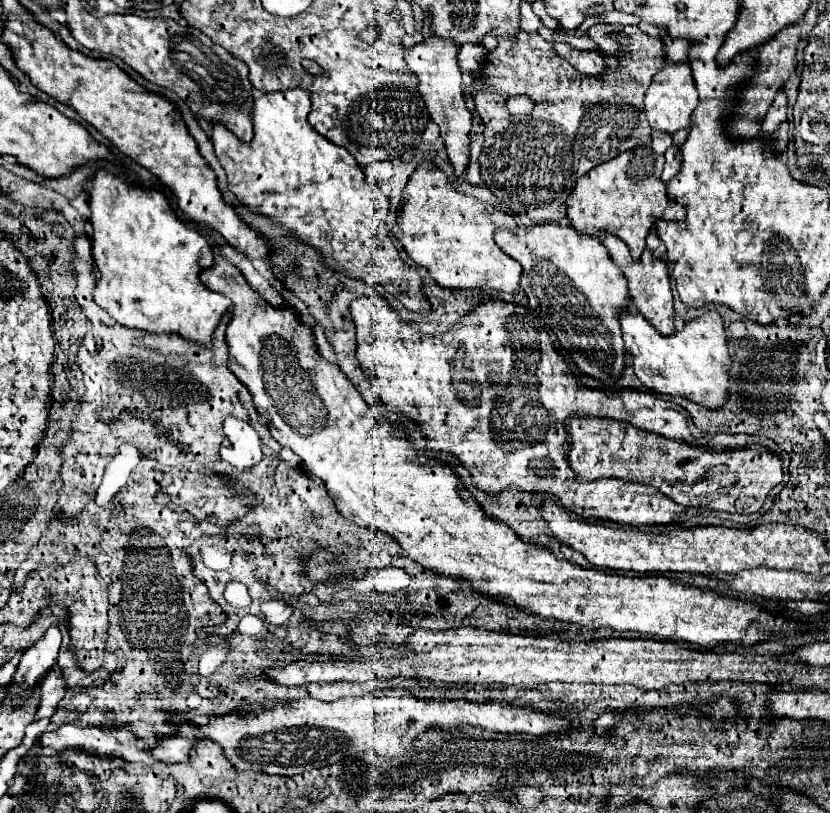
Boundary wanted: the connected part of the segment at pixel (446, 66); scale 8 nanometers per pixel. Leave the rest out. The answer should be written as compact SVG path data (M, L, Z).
M429 37L425 39L425 43L415 45L409 51L405 51L405 61L409 69L419 77L419 93L425 99L429 117L439 125L439 133L445 141L449 163L453 165L455 175L461 177L469 165L471 111L467 109L463 93L461 93L461 71L457 65L457 53L459 53L459 47L455 47L451 41Z

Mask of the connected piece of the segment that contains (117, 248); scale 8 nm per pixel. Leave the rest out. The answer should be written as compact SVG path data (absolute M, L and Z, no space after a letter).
M97 171L95 177L93 177L93 187L89 191L89 209L91 209L91 225L93 225L93 239L91 239L91 245L93 245L93 259L95 259L95 265L99 269L99 279L97 279L97 285L93 289L93 299L99 307L103 307L115 321L119 321L123 327L131 327L131 329L137 329L137 331L147 331L147 333L177 333L177 335L183 335L183 339L187 341L193 341L193 343L199 343L201 347L211 347L211 335L215 331L215 327L219 325L221 317L227 313L227 309L231 307L231 301L219 293L213 293L209 291L199 275L201 271L205 271L207 267L213 267L213 251L211 251L211 245L207 243L207 239L197 231L193 229L191 225L187 223L181 223L177 219L177 215L173 213L167 197L155 189L155 187L139 187L139 185L131 185L107 171Z

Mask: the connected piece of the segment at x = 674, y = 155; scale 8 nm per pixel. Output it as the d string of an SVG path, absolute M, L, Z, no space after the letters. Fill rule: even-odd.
M677 147L667 149L667 153L665 153L665 169L663 169L663 173L661 173L661 179L663 179L665 183L679 173L681 161L683 161L683 159L681 159L681 151L679 151Z

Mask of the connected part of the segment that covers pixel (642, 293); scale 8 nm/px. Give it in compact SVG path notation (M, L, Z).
M601 233L599 235L599 241L607 247L607 253L609 257L621 267L623 275L627 277L629 281L629 291L631 291L631 297L633 297L633 303L637 307L637 311L661 333L661 335L671 335L675 333L675 327L673 327L673 317L675 317L675 311L673 311L673 293L671 293L671 281L669 281L669 269L667 265L653 257L651 251L645 251L641 261L633 261L633 257L629 255L629 247L615 239L615 235L607 235L607 233Z

